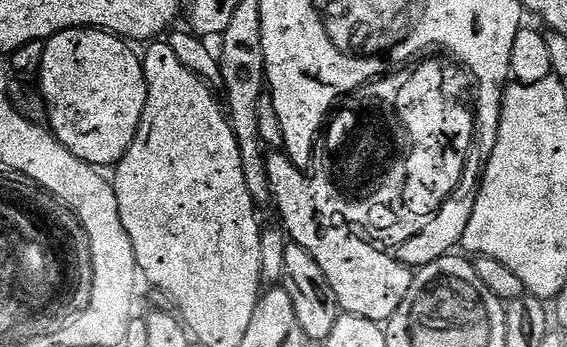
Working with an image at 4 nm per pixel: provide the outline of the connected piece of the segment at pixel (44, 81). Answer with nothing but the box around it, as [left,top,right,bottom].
[37,28,145,170]

